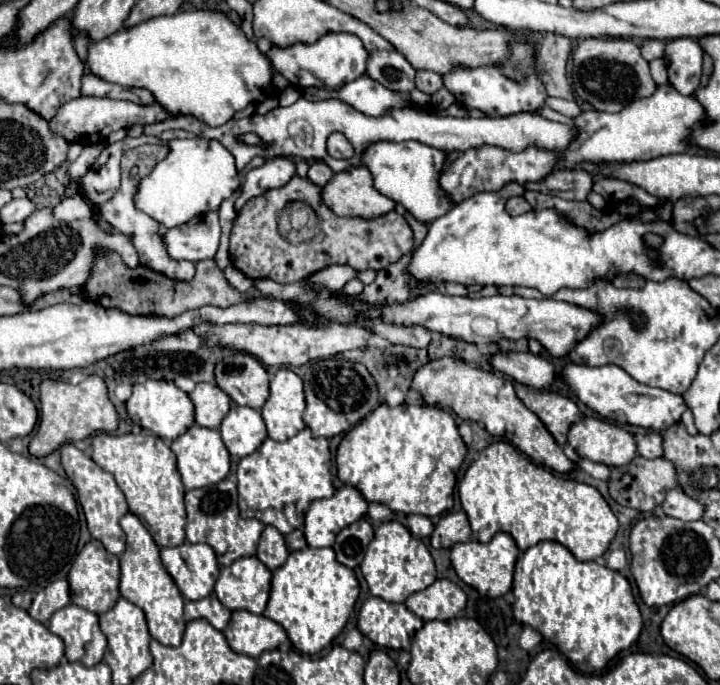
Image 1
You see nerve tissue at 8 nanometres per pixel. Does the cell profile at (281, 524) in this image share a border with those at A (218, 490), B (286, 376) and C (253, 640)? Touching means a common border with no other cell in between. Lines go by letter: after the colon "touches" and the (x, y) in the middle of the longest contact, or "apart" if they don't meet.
A: touches (239, 509)
B: touches (285, 439)
C: apart

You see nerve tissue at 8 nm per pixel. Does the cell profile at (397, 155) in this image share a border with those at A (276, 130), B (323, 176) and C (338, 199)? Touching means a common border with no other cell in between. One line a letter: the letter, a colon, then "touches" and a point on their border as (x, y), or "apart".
A: touches (402, 141)
B: apart
C: touches (375, 187)

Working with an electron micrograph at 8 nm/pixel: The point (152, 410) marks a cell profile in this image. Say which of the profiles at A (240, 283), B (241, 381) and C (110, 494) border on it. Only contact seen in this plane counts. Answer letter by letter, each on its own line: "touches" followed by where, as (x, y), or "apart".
A: apart
B: apart
C: apart

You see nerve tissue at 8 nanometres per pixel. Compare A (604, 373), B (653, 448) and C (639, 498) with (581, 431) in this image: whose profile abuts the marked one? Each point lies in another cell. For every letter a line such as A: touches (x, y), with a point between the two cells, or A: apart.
A: touches (609, 420)
B: touches (636, 446)
C: touches (625, 463)

